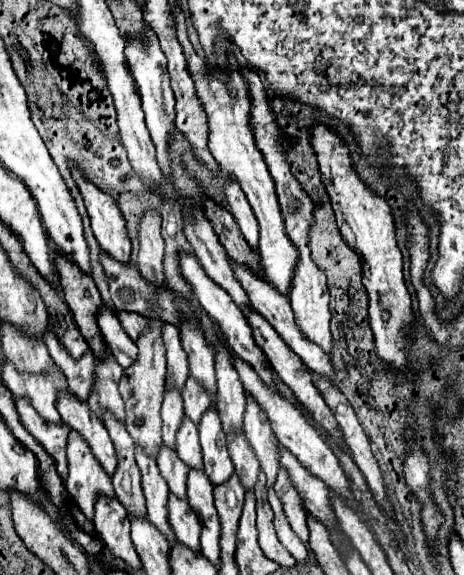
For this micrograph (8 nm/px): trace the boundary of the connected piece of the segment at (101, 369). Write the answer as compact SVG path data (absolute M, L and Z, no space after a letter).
M113 356L109 360L97 360L97 386L93 388L93 396L87 400L89 408L97 418L103 418L103 412L111 412L121 422L125 420L123 400L119 396L117 384L123 374L123 368L115 362Z

